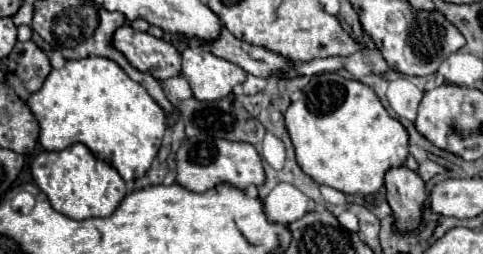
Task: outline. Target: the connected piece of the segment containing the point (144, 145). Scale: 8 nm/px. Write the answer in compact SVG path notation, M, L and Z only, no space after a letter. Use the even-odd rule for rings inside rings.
M103 56L69 60L63 68L51 70L43 88L27 100L27 106L41 126L39 142L45 150L57 152L81 142L113 166L123 180L137 180L149 170L167 128L163 108L149 92Z

